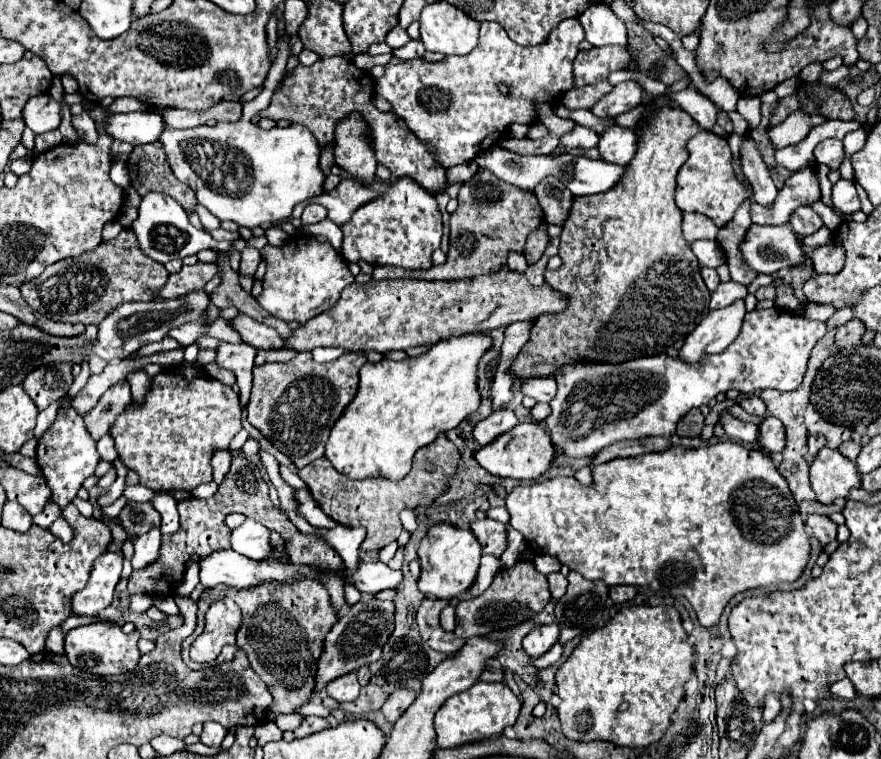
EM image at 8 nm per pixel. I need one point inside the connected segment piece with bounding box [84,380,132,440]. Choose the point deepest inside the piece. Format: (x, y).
(114, 400)

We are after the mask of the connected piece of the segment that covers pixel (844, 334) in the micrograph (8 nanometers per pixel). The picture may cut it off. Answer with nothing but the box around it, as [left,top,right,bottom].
[834,318,864,350]

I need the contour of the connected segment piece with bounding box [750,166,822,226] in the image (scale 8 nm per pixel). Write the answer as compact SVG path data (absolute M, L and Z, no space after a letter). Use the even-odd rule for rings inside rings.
M812 166L796 170L778 192L776 204L772 208L760 208L758 204L752 204L752 222L756 224L788 224L790 216L800 206L812 206L814 202L822 200L820 182L816 176L816 170Z

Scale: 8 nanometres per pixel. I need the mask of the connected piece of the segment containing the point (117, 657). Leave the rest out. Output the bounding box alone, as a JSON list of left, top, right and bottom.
[66,622,140,676]

